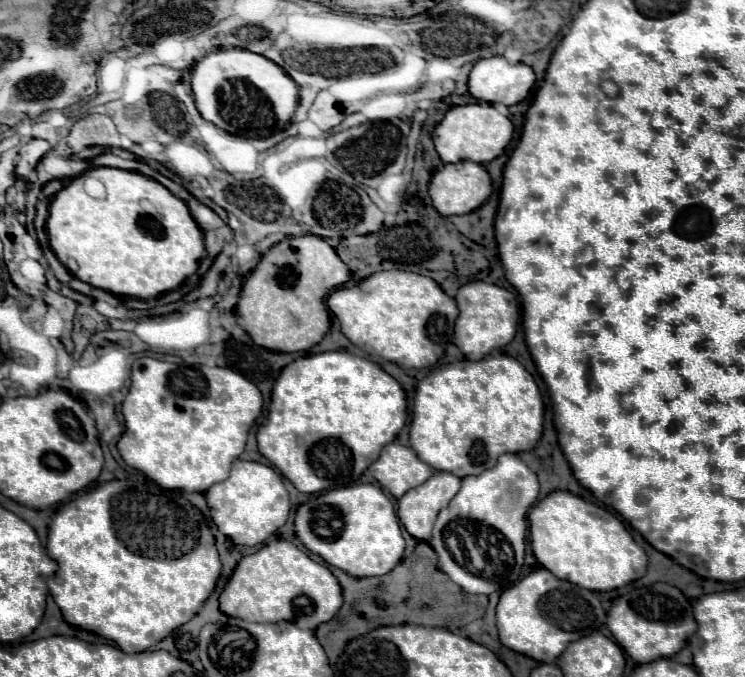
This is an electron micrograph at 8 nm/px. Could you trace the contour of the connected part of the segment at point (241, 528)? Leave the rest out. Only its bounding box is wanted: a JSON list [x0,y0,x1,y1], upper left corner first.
[205,460,289,546]

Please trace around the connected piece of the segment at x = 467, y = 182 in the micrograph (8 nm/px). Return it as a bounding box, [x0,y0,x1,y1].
[429,162,491,216]

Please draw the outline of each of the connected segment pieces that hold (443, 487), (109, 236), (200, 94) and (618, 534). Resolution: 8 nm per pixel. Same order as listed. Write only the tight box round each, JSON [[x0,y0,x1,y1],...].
[[397,472,461,542],[47,168,206,300],[191,48,299,138],[529,490,647,592]]

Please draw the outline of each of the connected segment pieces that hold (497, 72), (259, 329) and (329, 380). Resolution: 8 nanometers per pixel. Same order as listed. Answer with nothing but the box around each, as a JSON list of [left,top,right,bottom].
[[467,56,535,106],[237,236,351,352],[257,350,407,494]]

